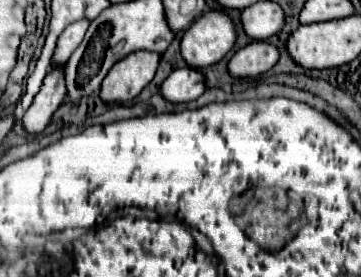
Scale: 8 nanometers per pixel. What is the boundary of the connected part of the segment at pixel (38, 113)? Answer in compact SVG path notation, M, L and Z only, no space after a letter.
M63 69L49 71L41 91L37 93L33 105L23 113L23 129L29 135L39 135L45 131L45 127L51 123L53 113L65 99L65 81L63 81Z

